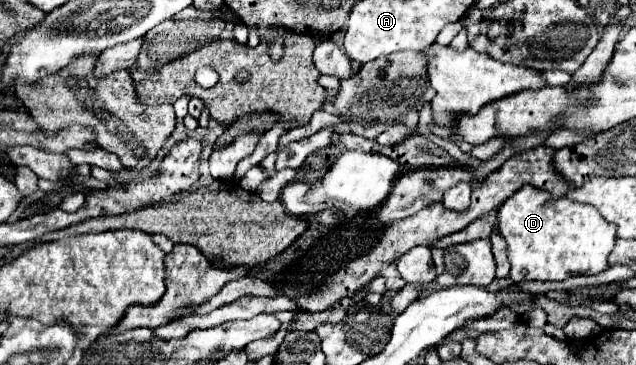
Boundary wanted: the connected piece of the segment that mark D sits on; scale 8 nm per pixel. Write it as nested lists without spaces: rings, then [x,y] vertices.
[[[523,185],[513,197],[499,207],[499,227],[507,241],[511,279],[513,281],[565,281],[573,275],[597,275],[607,269],[607,257],[615,245],[615,225],[605,221],[593,205],[569,201],[567,197],[551,199],[549,191],[541,191],[533,185]]]

